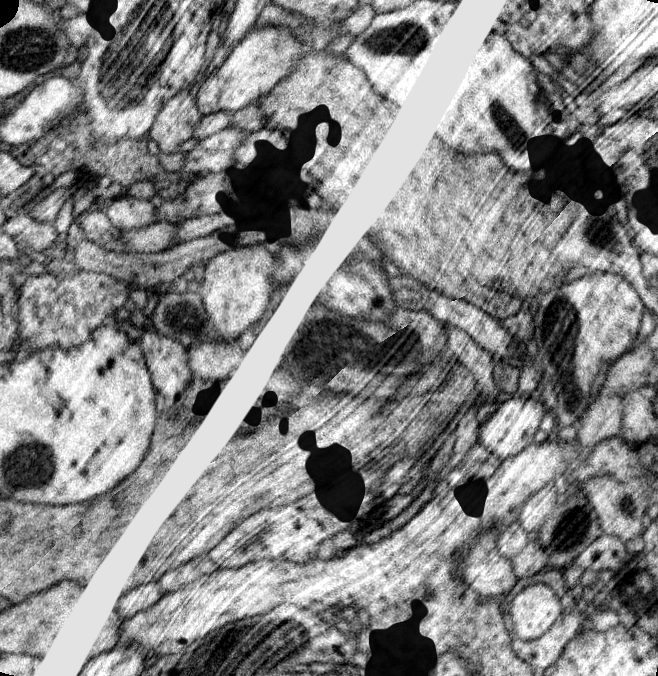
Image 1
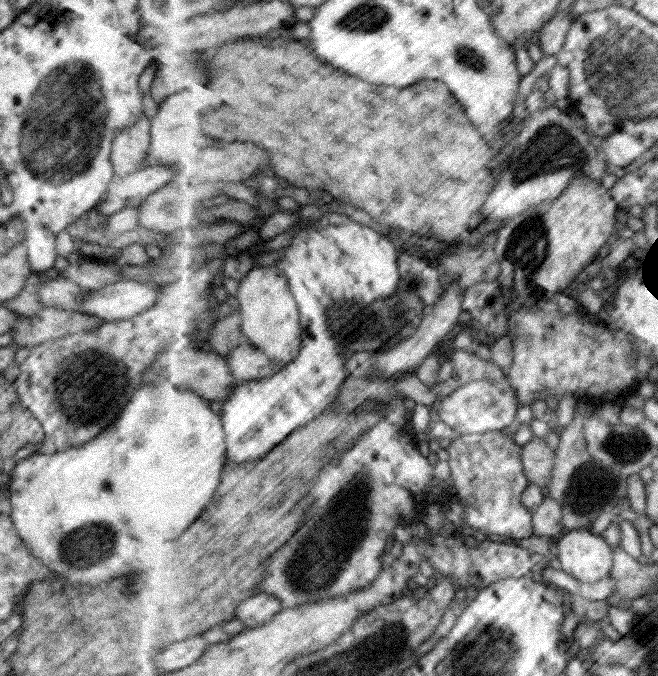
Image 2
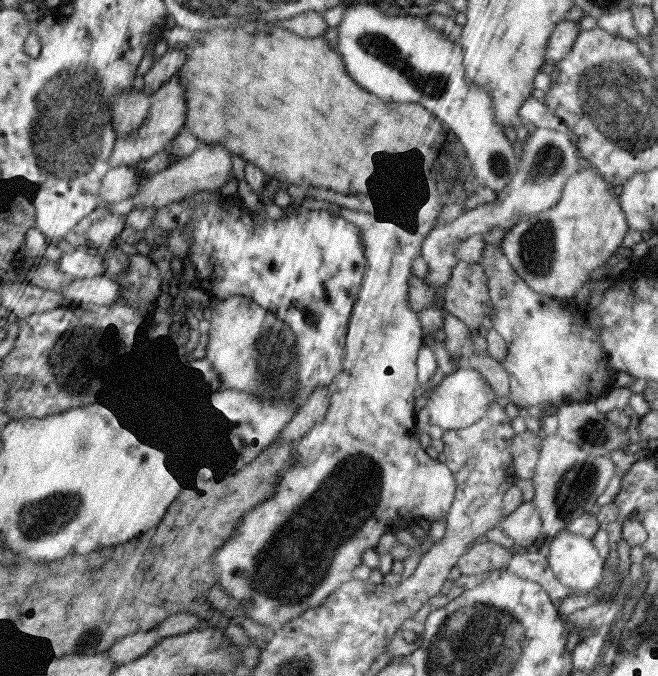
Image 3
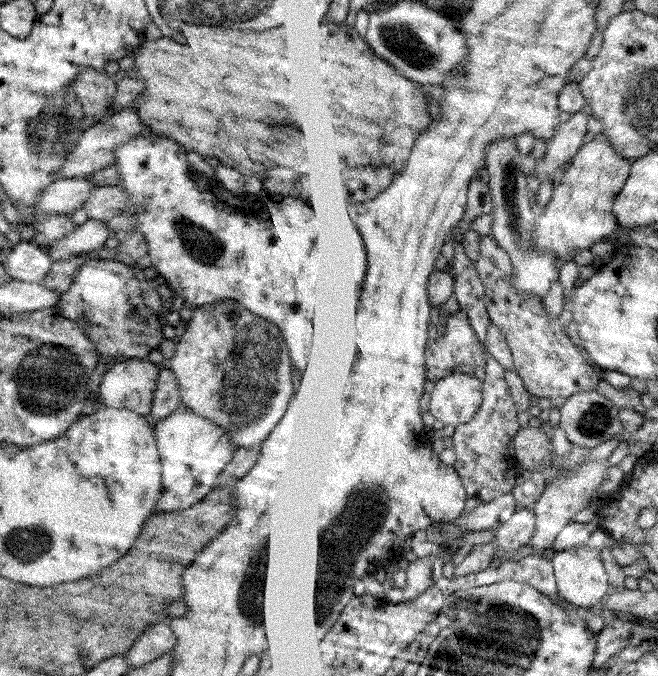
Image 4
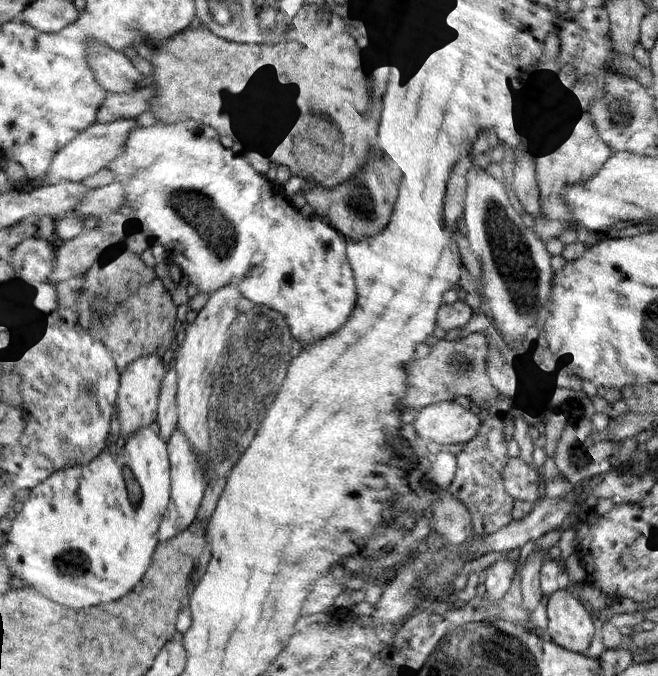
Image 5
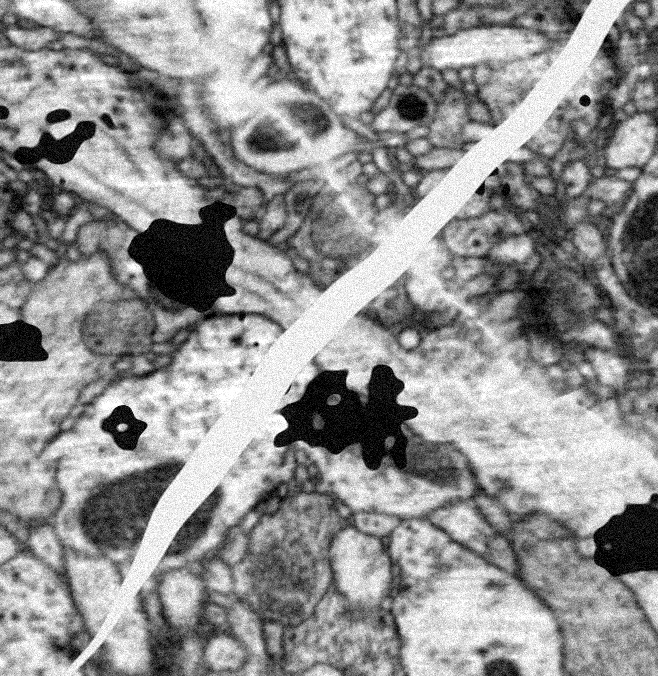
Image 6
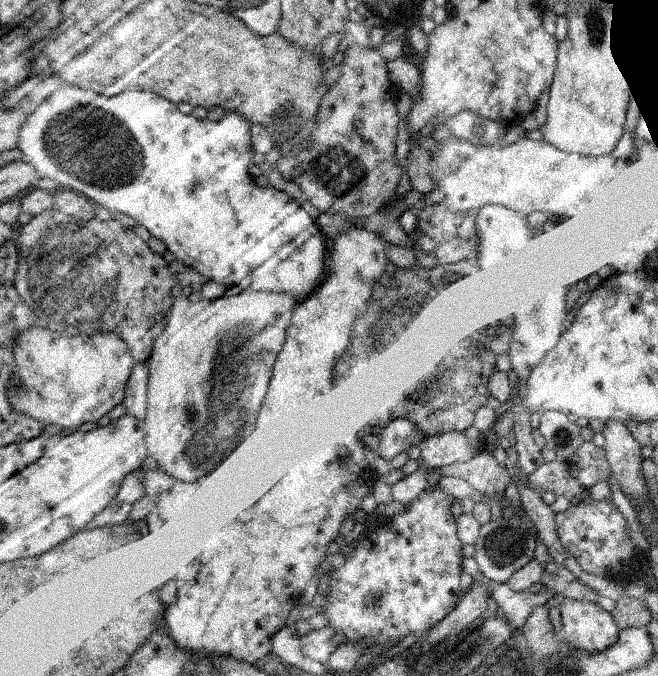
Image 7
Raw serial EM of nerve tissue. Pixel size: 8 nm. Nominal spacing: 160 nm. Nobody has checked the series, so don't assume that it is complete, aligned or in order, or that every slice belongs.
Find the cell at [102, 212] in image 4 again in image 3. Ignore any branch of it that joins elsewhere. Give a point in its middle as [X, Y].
[212, 168]

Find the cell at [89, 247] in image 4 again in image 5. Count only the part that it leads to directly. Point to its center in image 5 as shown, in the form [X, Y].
[76, 258]

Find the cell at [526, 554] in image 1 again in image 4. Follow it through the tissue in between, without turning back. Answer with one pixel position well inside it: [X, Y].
[517, 531]

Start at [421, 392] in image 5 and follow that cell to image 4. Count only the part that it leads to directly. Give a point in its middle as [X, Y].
[462, 346]

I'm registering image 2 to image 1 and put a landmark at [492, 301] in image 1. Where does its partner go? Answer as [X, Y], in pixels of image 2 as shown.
[464, 271]

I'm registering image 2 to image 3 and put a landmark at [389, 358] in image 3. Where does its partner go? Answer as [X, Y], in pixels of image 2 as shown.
[394, 369]

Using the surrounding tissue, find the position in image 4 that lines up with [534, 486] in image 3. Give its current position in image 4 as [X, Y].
[548, 479]

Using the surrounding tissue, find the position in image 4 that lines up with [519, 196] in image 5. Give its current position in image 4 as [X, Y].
[540, 196]

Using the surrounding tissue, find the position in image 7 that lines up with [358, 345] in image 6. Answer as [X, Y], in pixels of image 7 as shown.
[331, 344]

